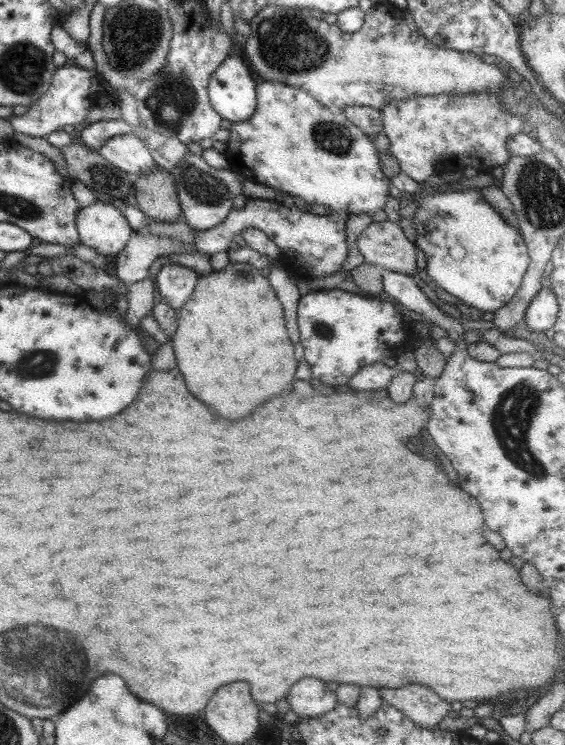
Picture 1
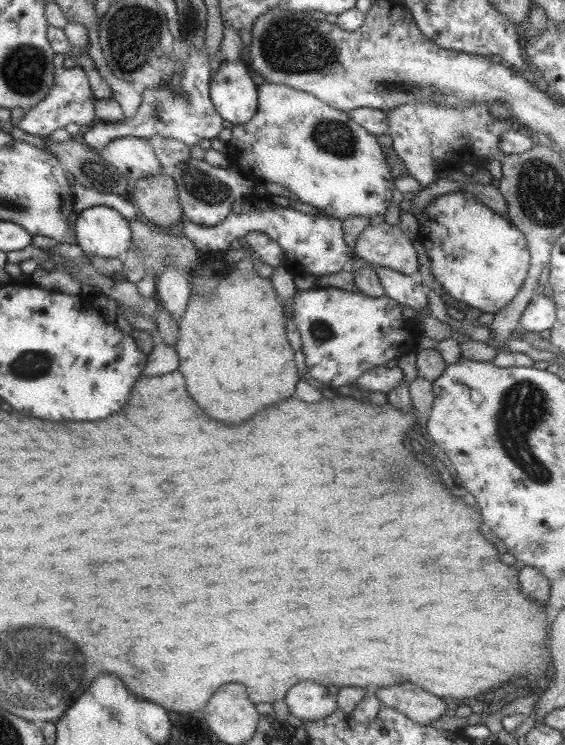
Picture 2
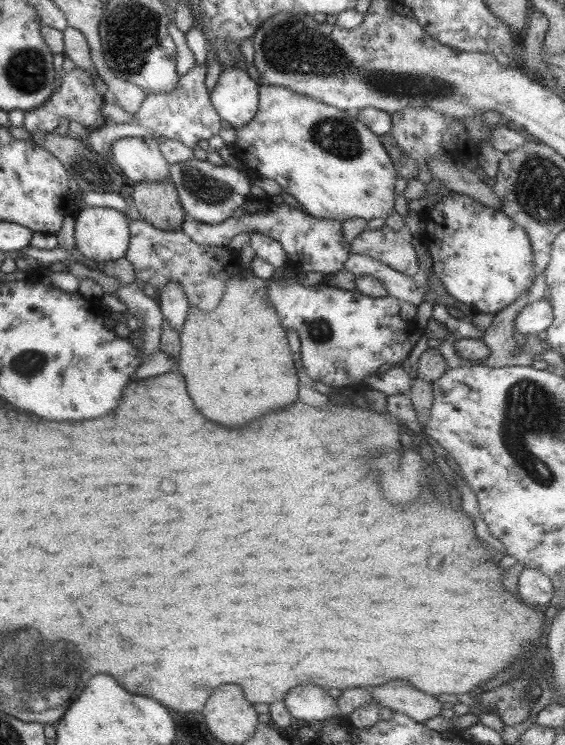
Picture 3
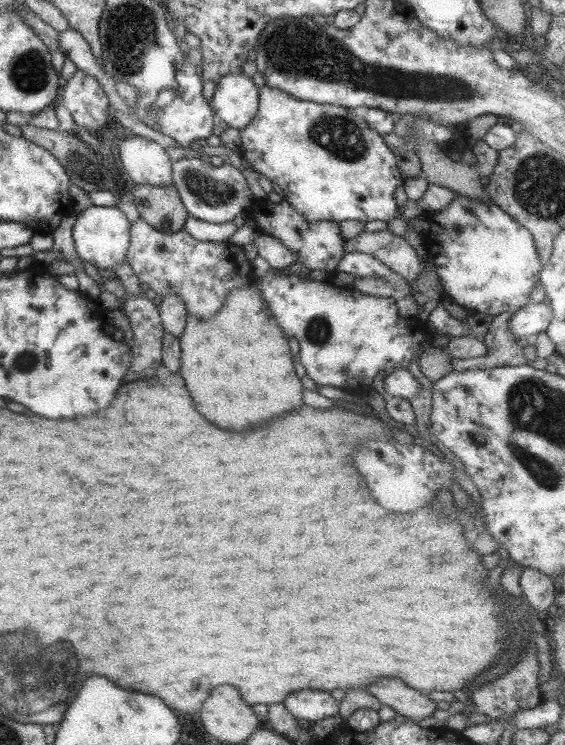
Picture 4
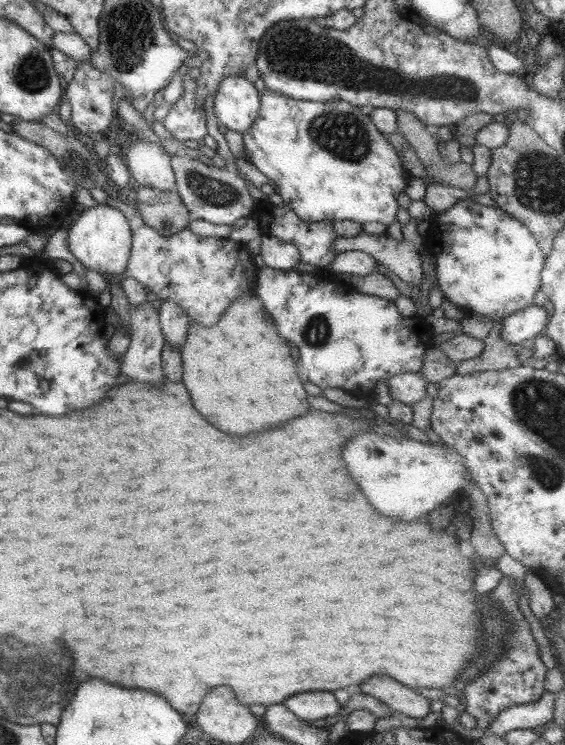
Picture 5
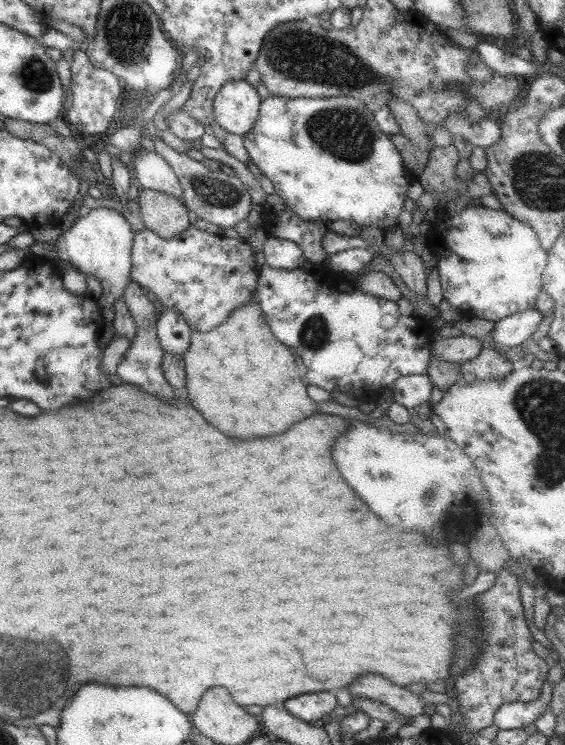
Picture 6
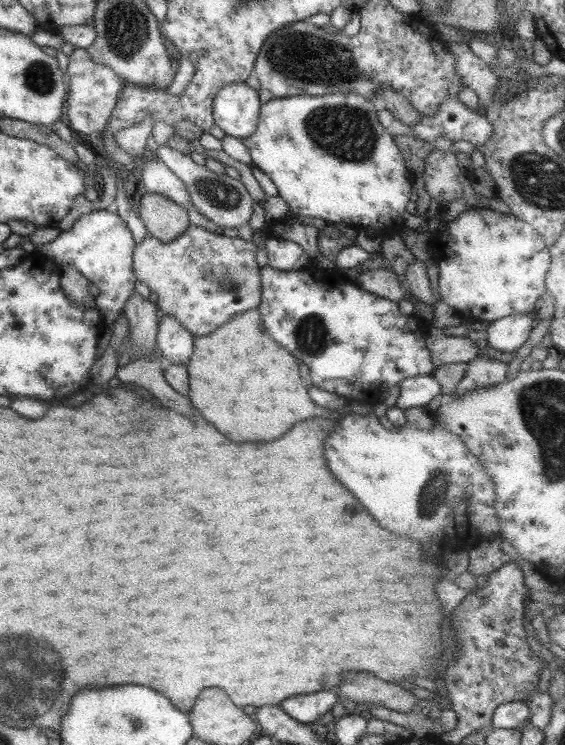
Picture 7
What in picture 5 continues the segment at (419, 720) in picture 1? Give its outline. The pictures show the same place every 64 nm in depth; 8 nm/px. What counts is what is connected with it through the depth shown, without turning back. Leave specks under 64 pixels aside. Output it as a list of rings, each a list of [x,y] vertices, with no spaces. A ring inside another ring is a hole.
[[[371,676],[369,680],[360,682],[353,690],[373,696],[392,708],[393,712],[401,712],[411,718],[421,719],[430,712],[429,699],[388,676]]]

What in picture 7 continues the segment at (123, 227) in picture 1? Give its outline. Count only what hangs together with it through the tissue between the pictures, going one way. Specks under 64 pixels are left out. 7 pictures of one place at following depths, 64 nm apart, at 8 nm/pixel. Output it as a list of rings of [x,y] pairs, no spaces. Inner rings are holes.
[[[106,210],[90,211],[81,215],[67,231],[60,233],[49,242],[36,248],[46,259],[65,258],[63,262],[84,276],[99,293],[94,298],[105,327],[111,326],[118,318],[125,301],[132,294],[136,276],[133,274],[132,254],[134,242],[126,224],[116,215]]]

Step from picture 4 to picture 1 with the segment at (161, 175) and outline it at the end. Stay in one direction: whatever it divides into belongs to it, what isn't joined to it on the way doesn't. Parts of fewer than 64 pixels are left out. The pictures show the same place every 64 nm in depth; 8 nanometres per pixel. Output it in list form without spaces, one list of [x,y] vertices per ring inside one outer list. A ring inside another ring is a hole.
[[[131,133],[109,138],[103,147],[95,152],[131,178],[147,174],[156,166],[147,146]]]

